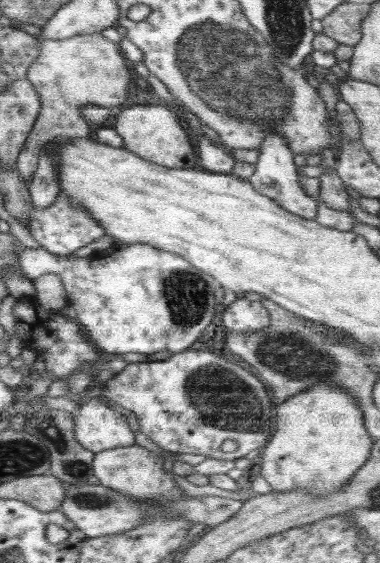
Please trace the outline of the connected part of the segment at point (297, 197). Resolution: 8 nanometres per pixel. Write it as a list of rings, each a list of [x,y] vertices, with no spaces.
[[[269,130],[266,132],[262,145],[258,147],[259,157],[256,165],[256,172],[247,179],[248,182],[257,190],[257,193],[270,197],[277,202],[283,209],[313,220],[317,213],[317,200],[305,194],[301,184],[299,183],[299,173],[293,160],[294,153],[288,148],[288,143],[284,139],[284,135],[280,130]]]

